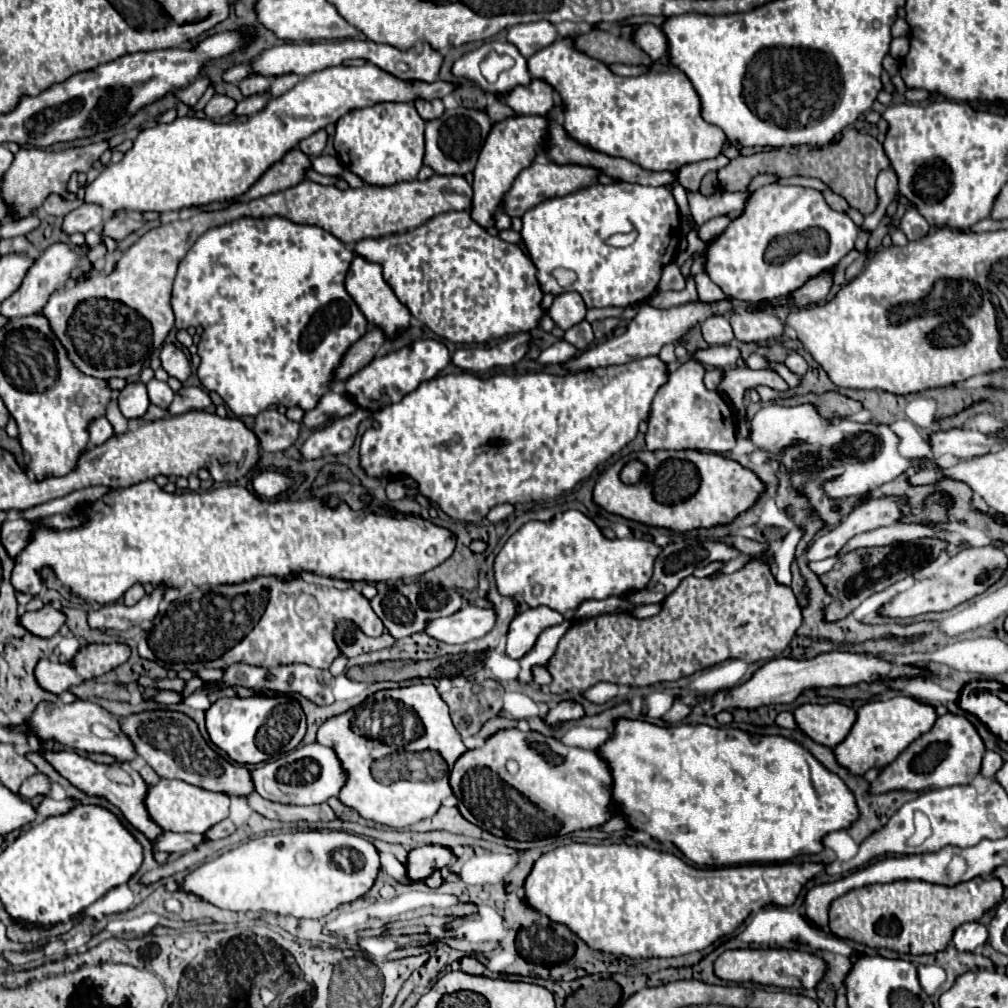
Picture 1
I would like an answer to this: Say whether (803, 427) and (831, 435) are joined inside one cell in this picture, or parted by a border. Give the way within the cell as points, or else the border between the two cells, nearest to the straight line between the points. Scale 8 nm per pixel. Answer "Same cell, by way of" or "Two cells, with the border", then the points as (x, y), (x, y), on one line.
Same cell, by way of (817, 434)

